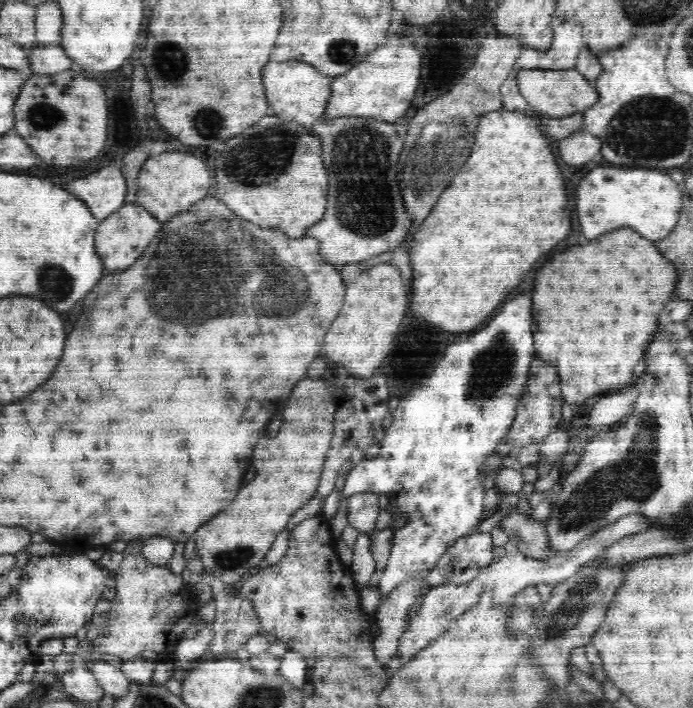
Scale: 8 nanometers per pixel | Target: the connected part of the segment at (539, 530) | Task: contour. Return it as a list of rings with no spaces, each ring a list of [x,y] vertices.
[[[521,513],[508,515],[500,527],[517,544],[520,554],[534,560],[548,560],[554,555],[547,546],[546,521],[534,521]]]

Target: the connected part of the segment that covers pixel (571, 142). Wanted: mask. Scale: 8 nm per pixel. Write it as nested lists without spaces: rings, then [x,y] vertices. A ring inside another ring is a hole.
[[[578,130],[559,139],[558,152],[566,164],[590,166],[592,158],[601,152],[601,142],[586,130]]]

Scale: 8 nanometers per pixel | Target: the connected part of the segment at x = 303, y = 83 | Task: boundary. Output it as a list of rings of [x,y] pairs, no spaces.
[[[268,62],[262,70],[266,98],[270,108],[282,120],[311,130],[313,124],[322,119],[326,104],[330,100],[331,77],[321,73],[317,67],[306,62]]]

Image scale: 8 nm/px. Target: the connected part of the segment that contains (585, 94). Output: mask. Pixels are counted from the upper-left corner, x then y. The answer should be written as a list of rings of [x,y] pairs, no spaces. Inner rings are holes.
[[[575,68],[568,70],[524,69],[517,74],[517,85],[528,105],[540,114],[552,118],[583,113],[598,102],[599,96],[594,81],[590,81]]]

